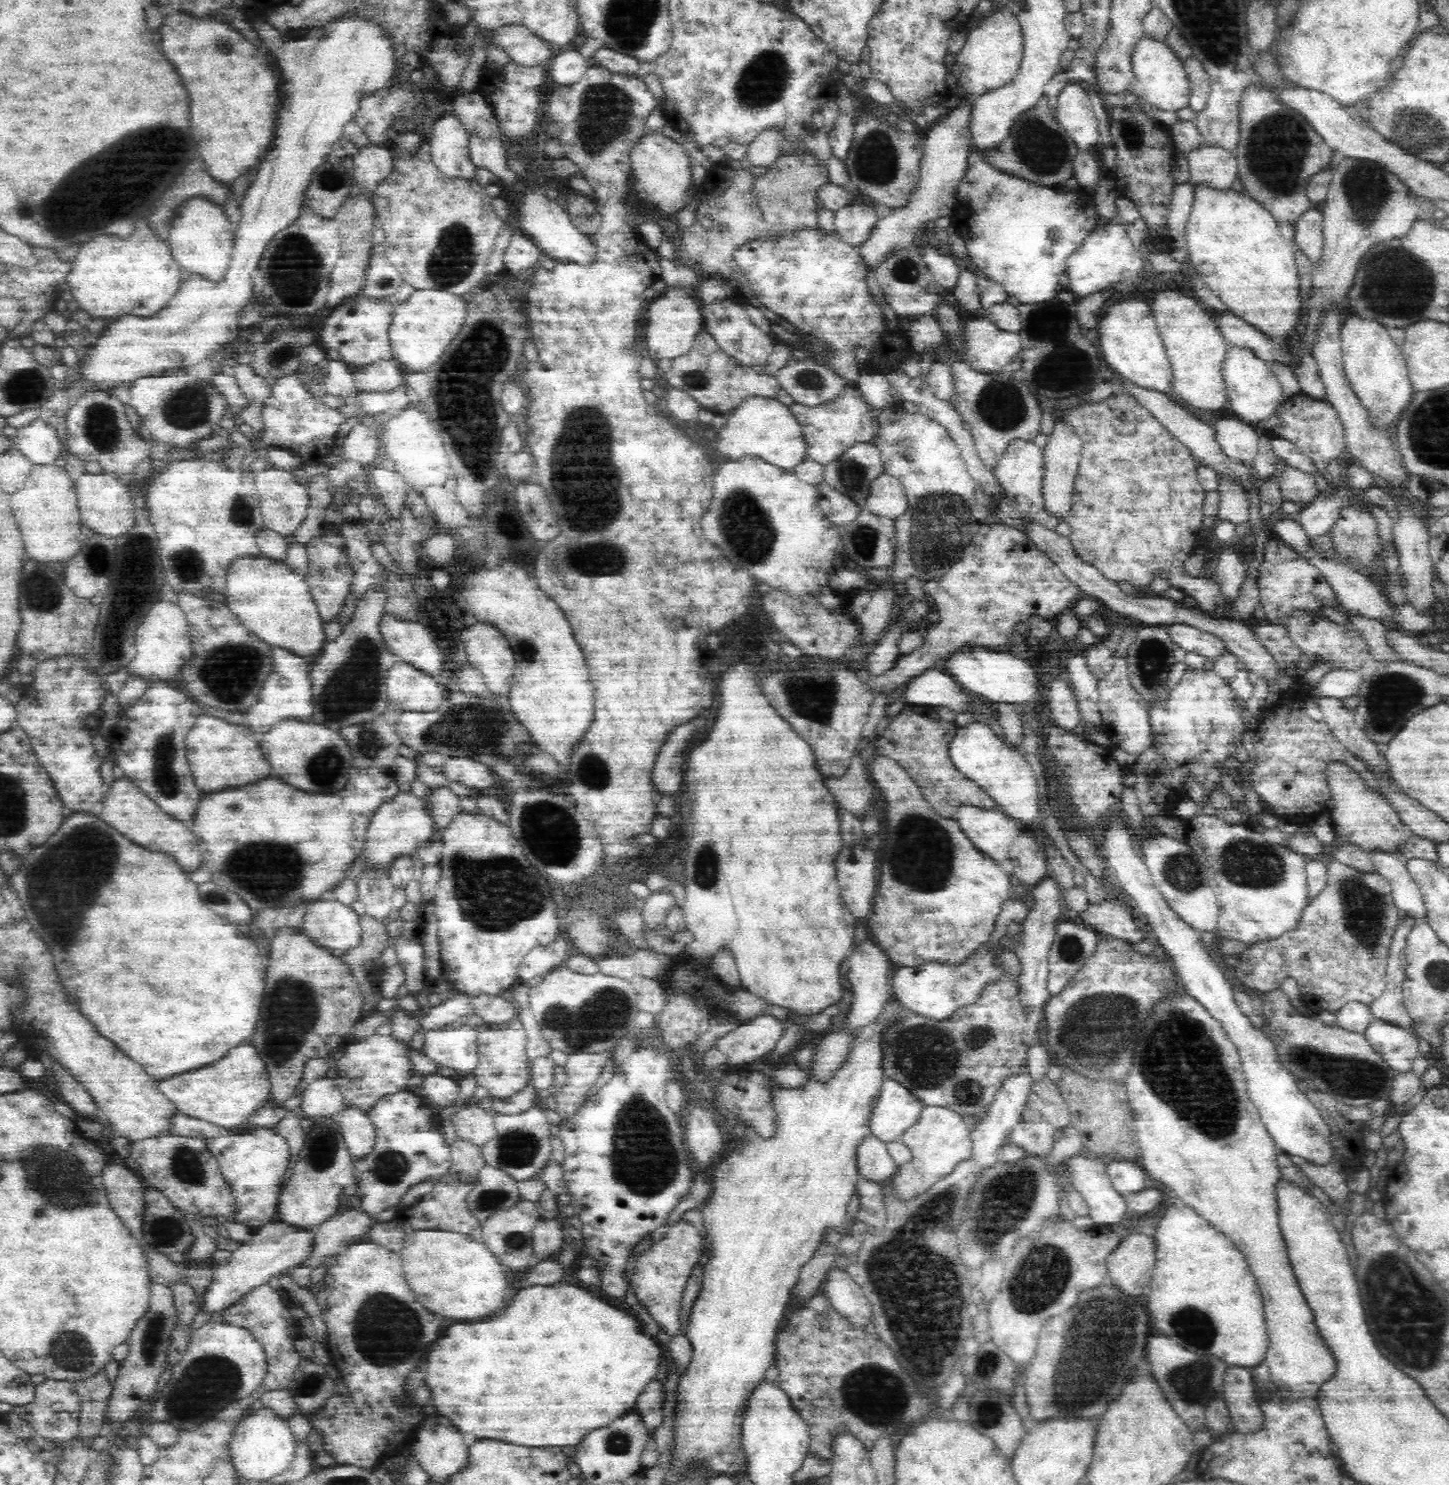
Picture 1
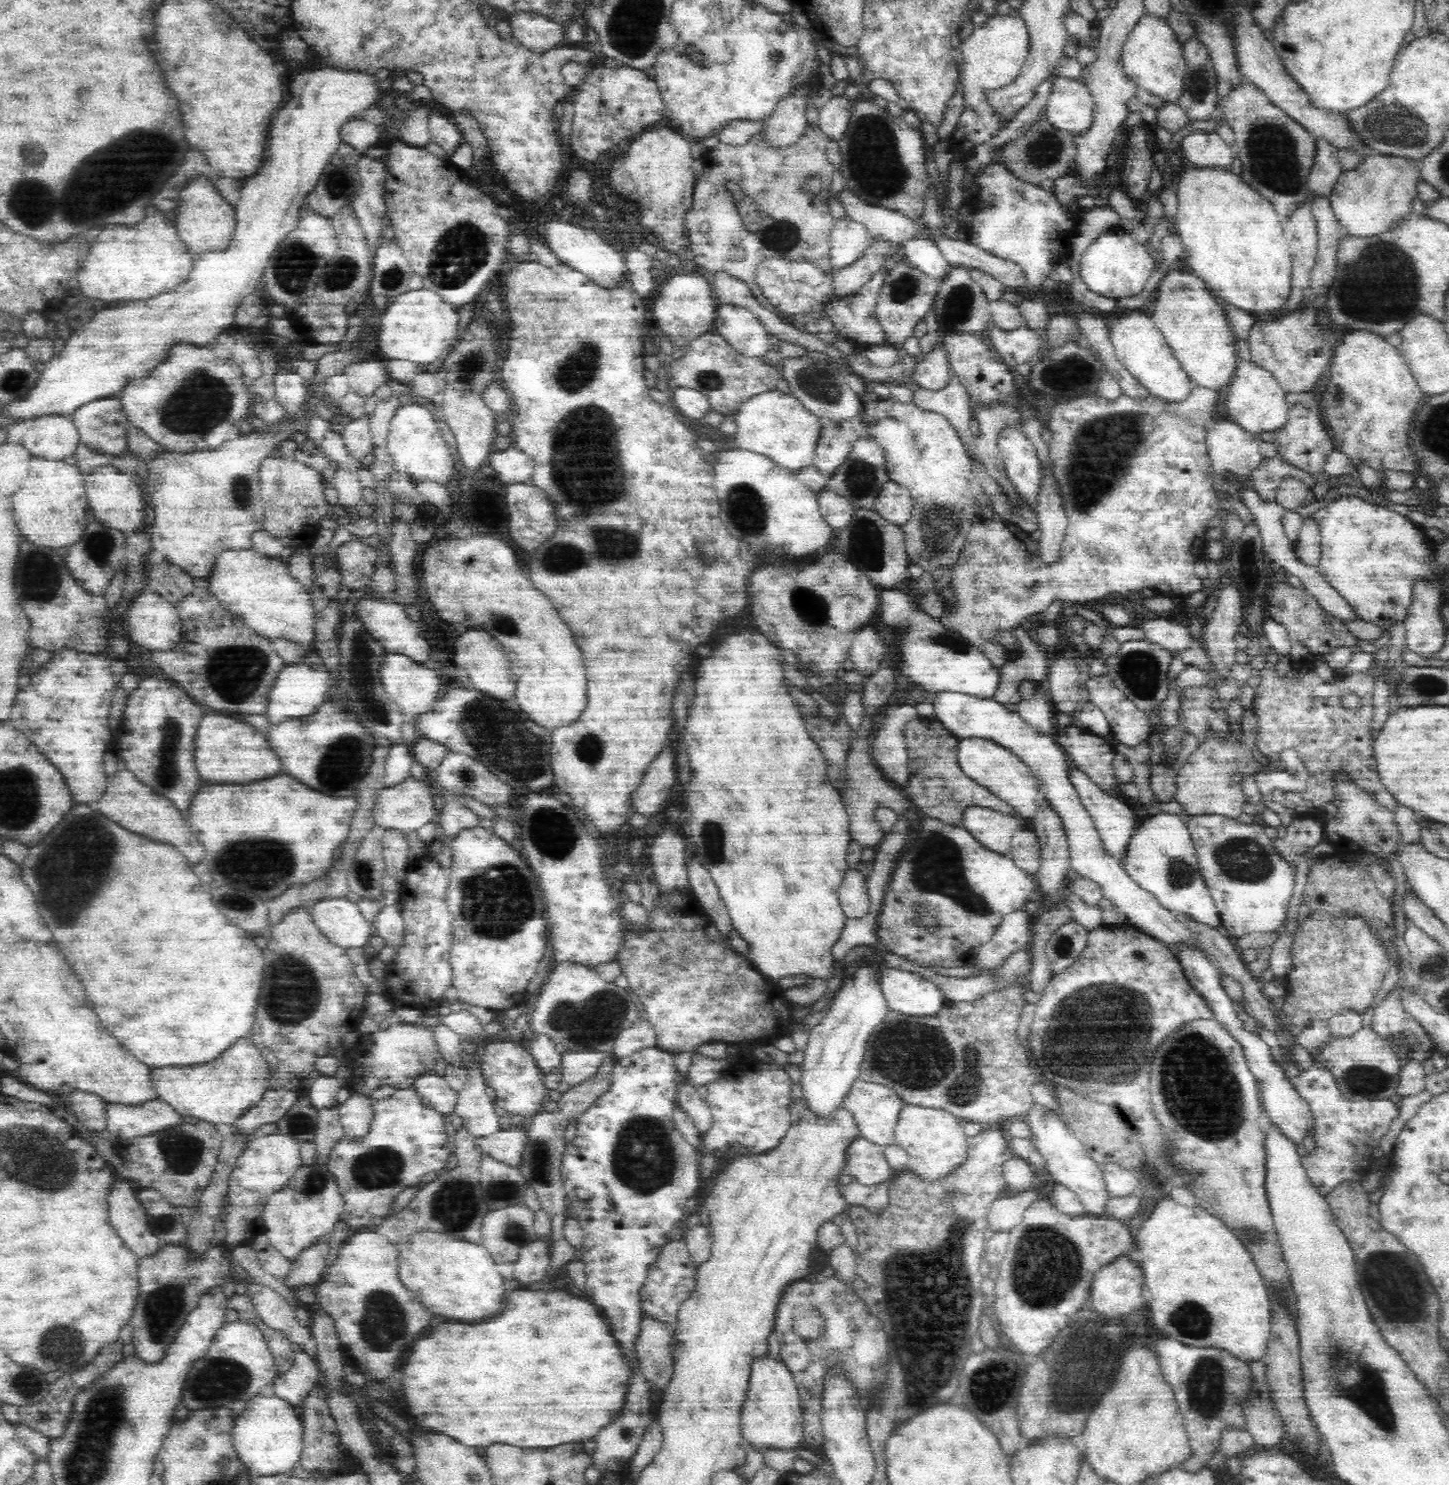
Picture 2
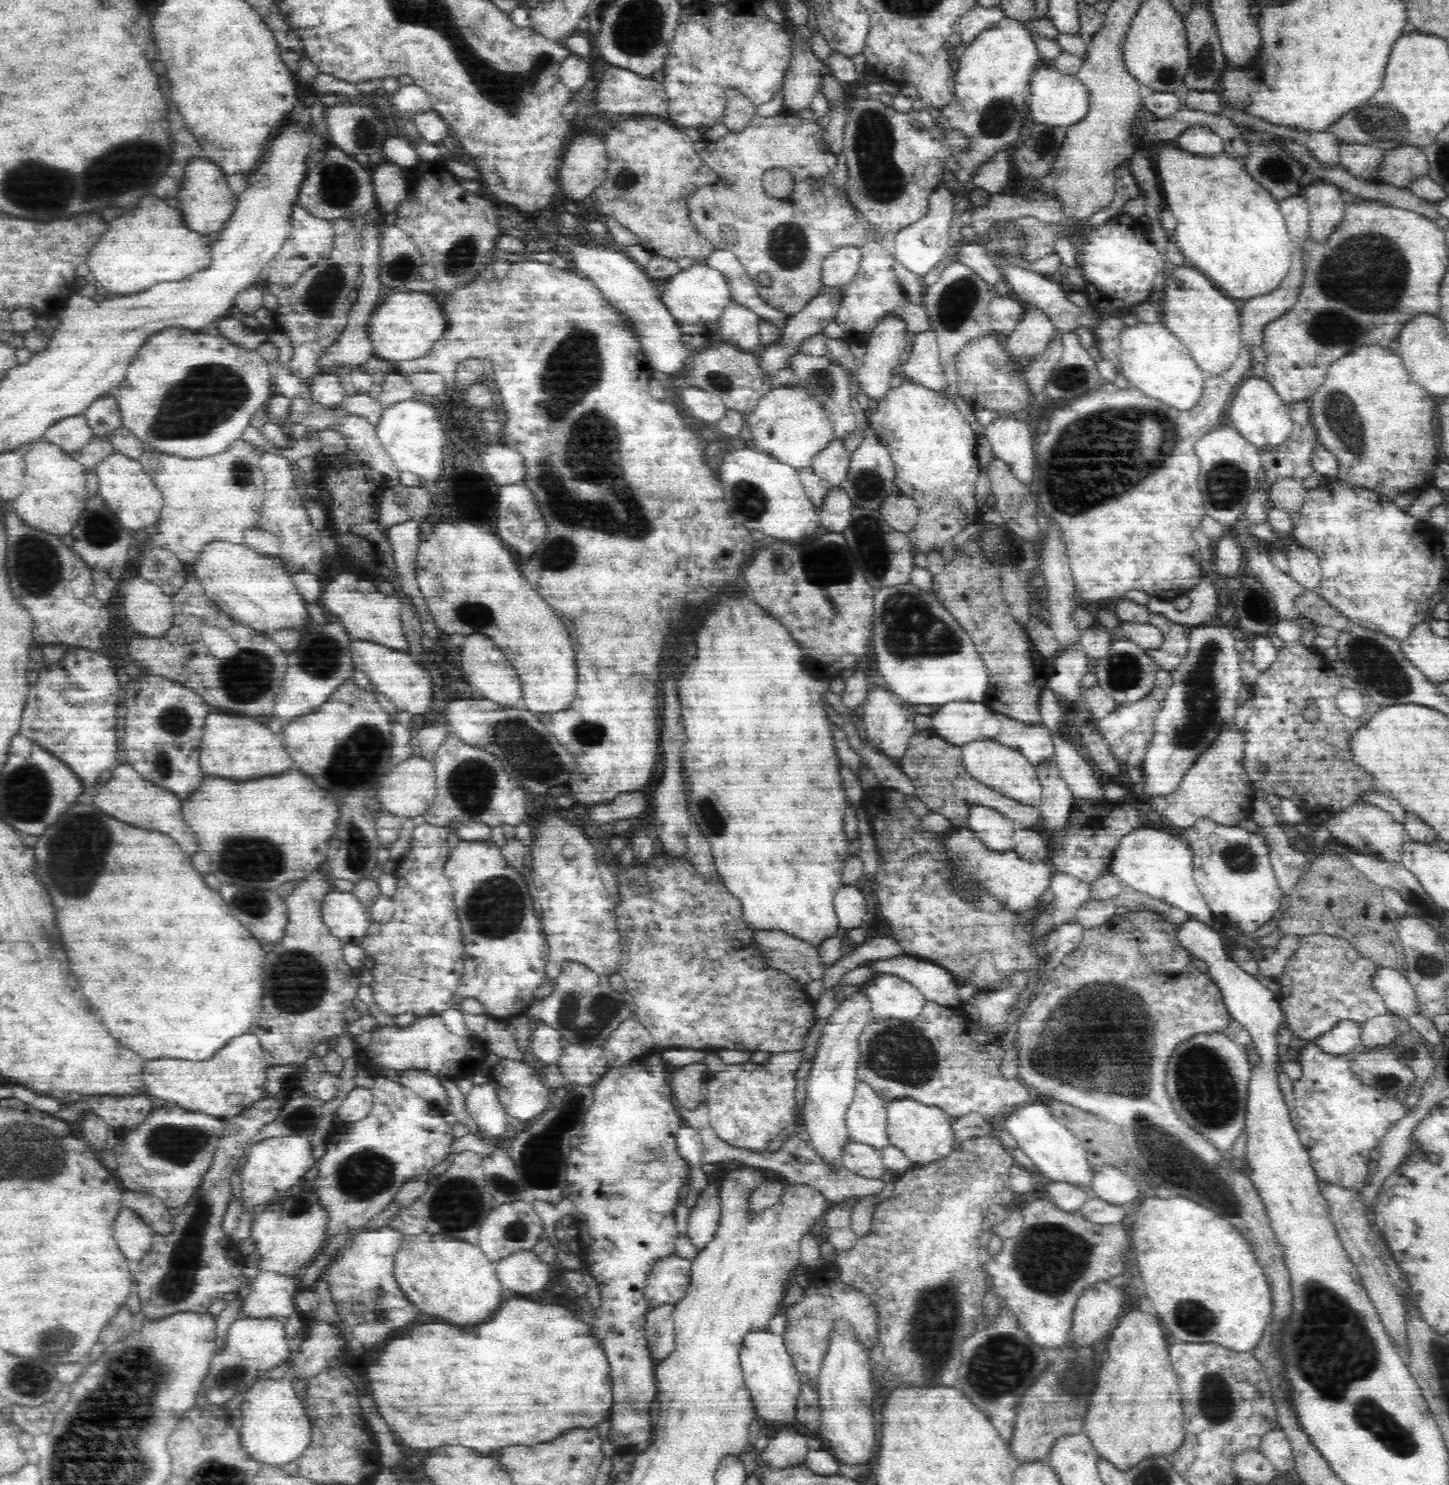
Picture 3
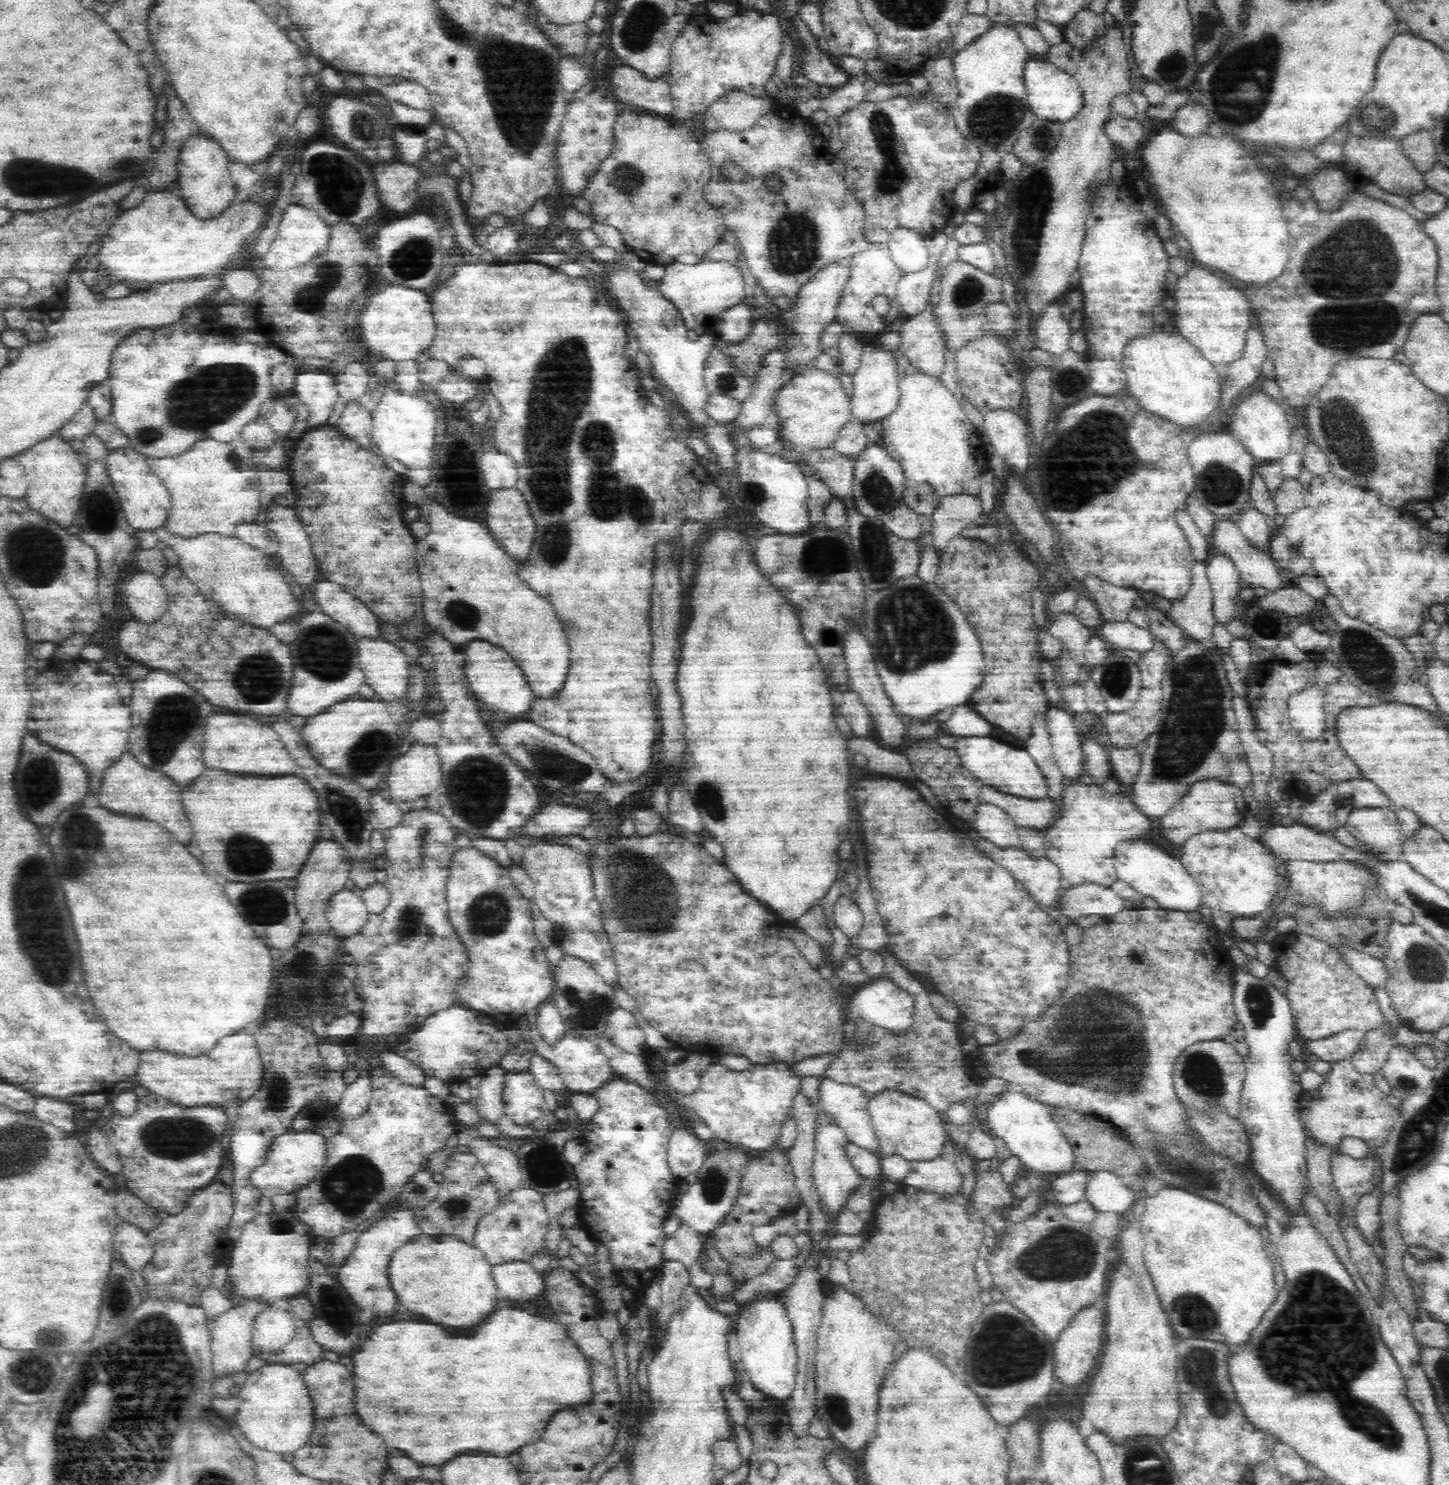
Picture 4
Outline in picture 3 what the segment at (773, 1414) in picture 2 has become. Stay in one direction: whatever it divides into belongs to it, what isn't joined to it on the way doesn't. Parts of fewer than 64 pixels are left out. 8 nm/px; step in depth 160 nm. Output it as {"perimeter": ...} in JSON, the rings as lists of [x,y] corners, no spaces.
{"perimeter":[[[769,1324],[752,1326],[742,1336],[739,1353],[745,1385],[750,1391],[757,1416],[768,1421],[795,1420],[794,1404],[801,1386],[793,1355],[785,1343],[785,1335],[772,1332]]]}

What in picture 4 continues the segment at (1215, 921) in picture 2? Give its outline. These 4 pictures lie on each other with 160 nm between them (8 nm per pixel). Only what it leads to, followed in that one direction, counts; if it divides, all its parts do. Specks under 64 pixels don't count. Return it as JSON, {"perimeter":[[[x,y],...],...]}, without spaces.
{"perimeter":[[[1141,839],[1119,842],[1114,847],[1110,865],[1114,867],[1115,880],[1134,887],[1143,897],[1154,899],[1159,907],[1194,910],[1201,904],[1198,885],[1186,873],[1184,865],[1150,842]]]}

